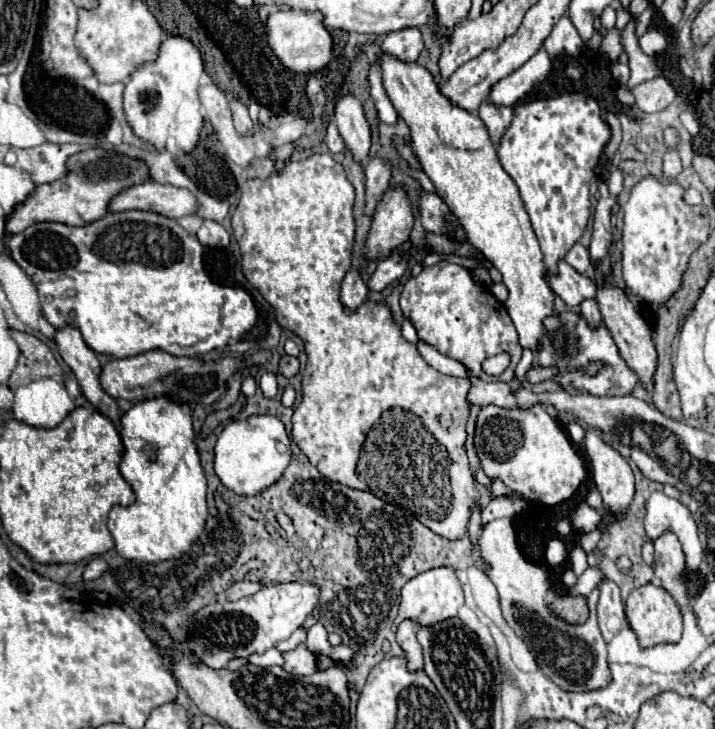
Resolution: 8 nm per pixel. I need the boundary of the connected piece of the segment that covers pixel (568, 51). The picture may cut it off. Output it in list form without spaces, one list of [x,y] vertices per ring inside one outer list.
[[[563,15],[555,27],[551,29],[549,37],[543,41],[543,49],[547,49],[549,57],[555,55],[579,55],[583,47],[583,39],[579,37],[575,25],[569,21],[567,15]]]

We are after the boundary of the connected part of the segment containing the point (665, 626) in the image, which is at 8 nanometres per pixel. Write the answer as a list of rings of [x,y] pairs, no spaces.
[[[647,583],[639,589],[633,589],[625,603],[625,615],[629,619],[631,629],[637,633],[641,647],[651,647],[657,643],[677,643],[681,639],[683,619],[681,619],[679,605],[663,587]]]

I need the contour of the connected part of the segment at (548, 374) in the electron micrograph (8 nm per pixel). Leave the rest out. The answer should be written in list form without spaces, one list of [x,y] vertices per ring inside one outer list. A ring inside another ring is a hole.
[[[531,367],[529,371],[527,371],[527,379],[531,381],[531,383],[537,383],[537,381],[545,381],[545,379],[551,379],[555,375],[555,369],[541,369],[541,367]]]

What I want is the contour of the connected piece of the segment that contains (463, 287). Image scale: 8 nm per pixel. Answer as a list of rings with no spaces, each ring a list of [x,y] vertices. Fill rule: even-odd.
[[[445,261],[423,267],[417,277],[411,277],[405,283],[401,293],[401,309],[403,315],[413,323],[421,341],[435,347],[439,353],[463,363],[475,377],[503,383],[509,383],[515,377],[515,367],[521,359],[521,345],[515,333],[515,325],[505,305],[499,303],[487,287],[475,283],[469,269]],[[499,353],[509,353],[511,365],[499,377],[483,373],[481,363],[487,357]]]

